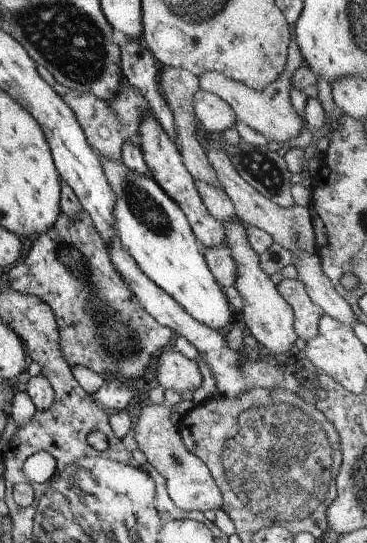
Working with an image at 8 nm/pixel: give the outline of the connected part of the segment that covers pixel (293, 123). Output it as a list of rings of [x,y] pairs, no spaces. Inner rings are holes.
[[[292,26],[289,29],[290,38],[284,70],[277,76],[275,81],[272,81],[263,89],[251,89],[243,82],[225,77],[221,72],[216,72],[215,70],[203,72],[198,77],[198,86],[201,90],[215,94],[218,98],[225,101],[225,103],[228,103],[236,115],[237,121],[264,135],[274,146],[287,141],[291,137],[295,137],[303,127],[303,119],[297,115],[297,112],[289,102],[289,78],[302,62],[302,55],[297,42],[294,40]]]

